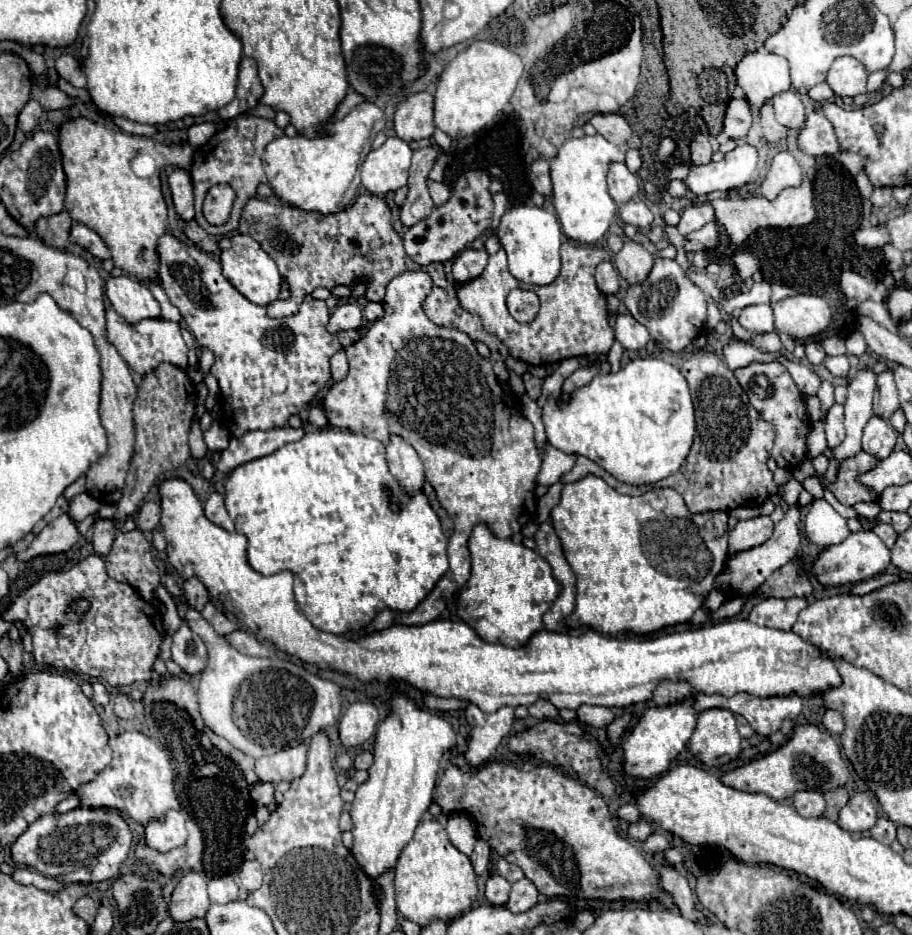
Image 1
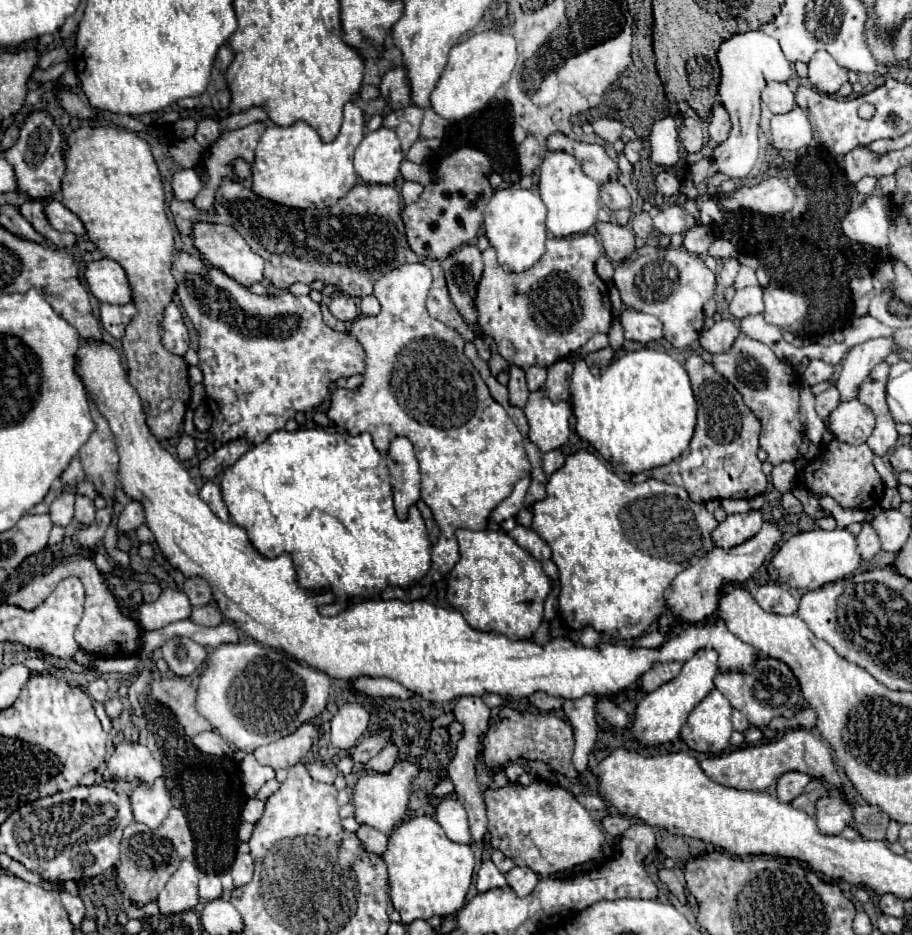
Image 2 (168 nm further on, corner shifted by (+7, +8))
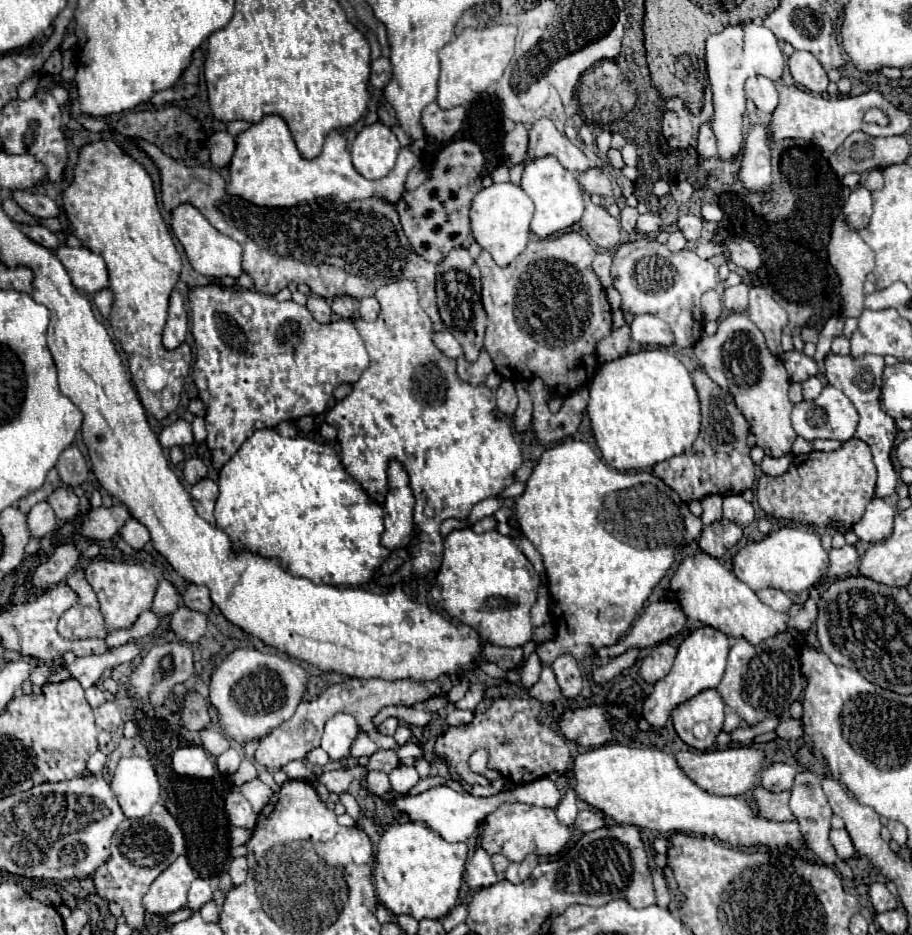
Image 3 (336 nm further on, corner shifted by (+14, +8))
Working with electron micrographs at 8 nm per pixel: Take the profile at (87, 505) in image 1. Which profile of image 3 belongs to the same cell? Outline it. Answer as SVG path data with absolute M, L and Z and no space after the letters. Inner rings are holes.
M37 502L31 508L31 512L27 514L27 524L29 524L31 536L43 538L57 528L59 520L57 520L53 508L49 508L49 502Z

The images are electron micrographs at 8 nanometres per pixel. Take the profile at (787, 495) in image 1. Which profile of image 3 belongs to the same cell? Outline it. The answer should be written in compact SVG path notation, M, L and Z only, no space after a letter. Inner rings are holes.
M785 454L781 458L765 456L761 462L761 470L763 470L763 474L769 474L769 476L781 476L787 472L791 460L793 460L793 454Z

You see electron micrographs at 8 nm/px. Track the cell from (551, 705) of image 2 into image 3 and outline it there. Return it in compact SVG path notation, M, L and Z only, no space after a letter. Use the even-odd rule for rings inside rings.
M545 666L545 668L543 668L539 682L537 682L535 686L531 686L531 688L527 690L527 694L529 694L531 698L543 702L543 704L549 704L549 702L555 702L555 700L561 698L561 688L559 688L559 684L557 684L557 678L555 678L551 666Z

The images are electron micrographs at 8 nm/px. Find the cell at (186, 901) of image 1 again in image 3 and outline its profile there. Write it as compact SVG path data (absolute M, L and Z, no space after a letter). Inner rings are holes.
M179 856L159 878L151 884L143 898L143 906L151 914L171 914L187 906L187 892L191 882L197 878L188 858Z

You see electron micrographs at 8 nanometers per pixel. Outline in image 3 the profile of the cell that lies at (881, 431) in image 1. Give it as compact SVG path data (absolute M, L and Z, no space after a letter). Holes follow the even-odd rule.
M825 386L823 392L819 394L819 398L807 402L799 402L795 404L793 408L793 414L791 414L791 422L793 422L793 428L797 432L797 436L805 438L805 440L817 440L817 438L825 438L825 440L839 440L839 442L847 442L855 436L857 432L857 410L853 408L851 400L837 388L833 386Z

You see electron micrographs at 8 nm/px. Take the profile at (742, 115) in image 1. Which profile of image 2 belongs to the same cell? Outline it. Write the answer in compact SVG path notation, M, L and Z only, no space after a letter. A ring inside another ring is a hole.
M716 106L712 110L712 118L710 118L710 126L708 126L710 140L714 140L716 144L722 144L728 138L728 132L730 132L730 118L728 118L724 106Z

